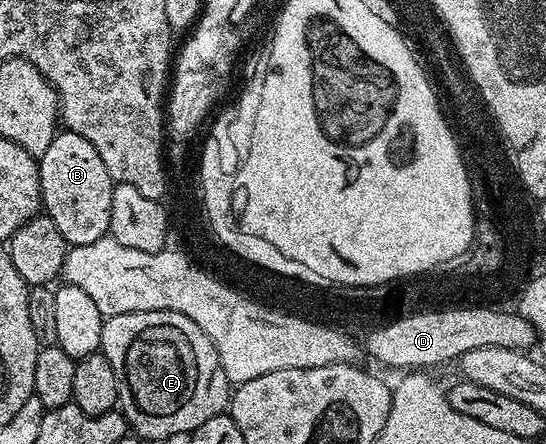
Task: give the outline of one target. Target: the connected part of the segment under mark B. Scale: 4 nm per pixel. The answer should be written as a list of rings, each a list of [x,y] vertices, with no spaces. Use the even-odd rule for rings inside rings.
[[[67,130],[57,131],[55,138],[38,157],[40,165],[40,203],[43,211],[58,226],[62,238],[69,246],[98,242],[109,235],[110,202],[114,181],[106,170],[106,162],[98,150],[82,138]]]

